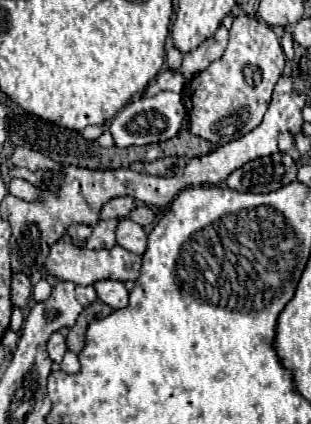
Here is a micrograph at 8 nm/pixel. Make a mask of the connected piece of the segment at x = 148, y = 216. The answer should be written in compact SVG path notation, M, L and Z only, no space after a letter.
M137 207L137 209L133 209L133 213L129 215L129 219L145 227L145 225L151 225L151 223L155 221L155 215L153 215L153 211L147 209L147 207Z

